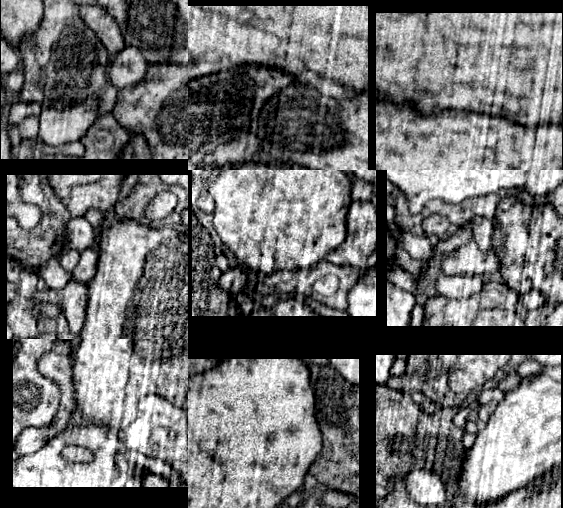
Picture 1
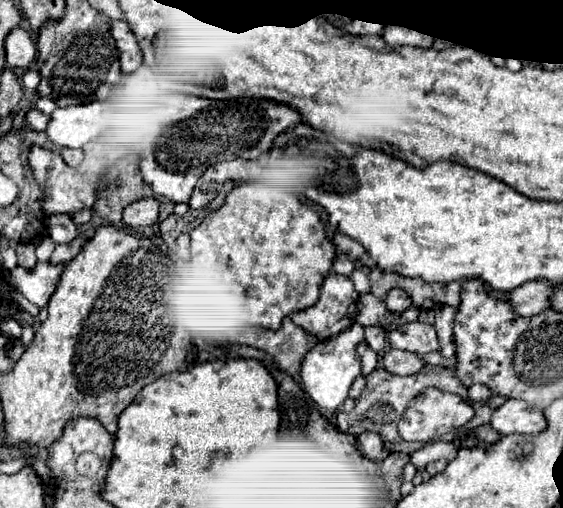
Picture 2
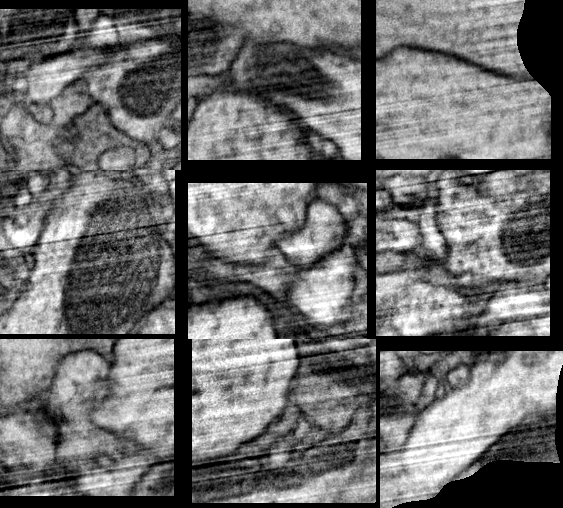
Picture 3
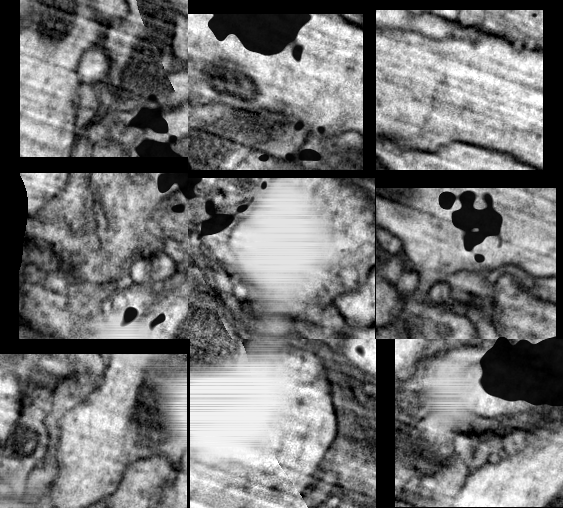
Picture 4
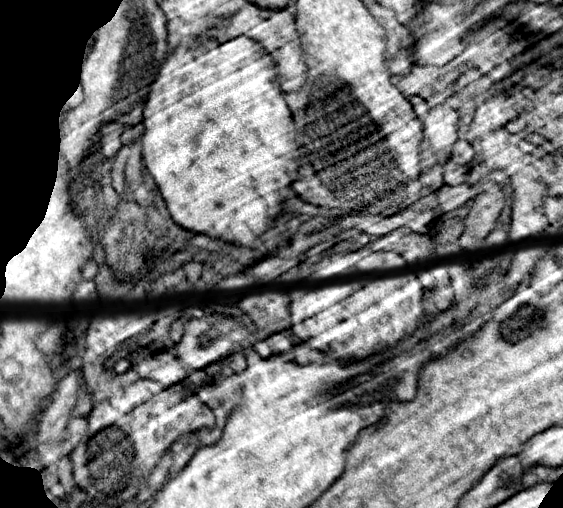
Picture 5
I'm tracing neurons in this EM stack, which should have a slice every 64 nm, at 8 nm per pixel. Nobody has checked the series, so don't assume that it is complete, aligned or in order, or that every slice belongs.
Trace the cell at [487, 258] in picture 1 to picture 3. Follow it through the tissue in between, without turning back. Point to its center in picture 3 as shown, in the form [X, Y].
[386, 234]

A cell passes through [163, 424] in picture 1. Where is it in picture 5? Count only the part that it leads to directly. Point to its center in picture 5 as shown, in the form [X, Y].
[275, 32]

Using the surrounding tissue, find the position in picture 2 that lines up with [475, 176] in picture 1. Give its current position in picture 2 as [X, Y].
[448, 257]

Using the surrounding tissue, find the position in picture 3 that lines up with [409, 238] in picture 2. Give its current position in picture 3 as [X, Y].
[382, 130]

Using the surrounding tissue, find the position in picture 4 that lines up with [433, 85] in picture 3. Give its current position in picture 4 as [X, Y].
[500, 192]

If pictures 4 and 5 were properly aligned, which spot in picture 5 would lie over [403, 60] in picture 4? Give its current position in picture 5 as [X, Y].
[436, 483]

